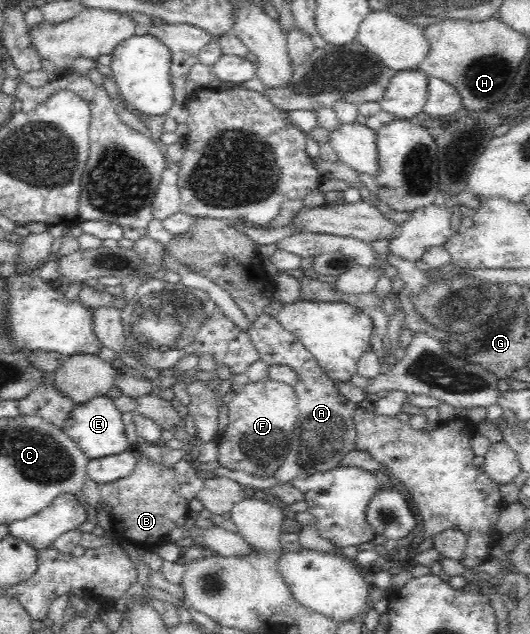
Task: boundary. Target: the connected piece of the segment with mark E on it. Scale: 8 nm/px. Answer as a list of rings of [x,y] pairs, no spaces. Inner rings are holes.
[[[97,396],[73,410],[72,416],[65,422],[62,431],[79,445],[87,459],[105,458],[131,450],[127,441],[122,414],[117,410],[114,400],[107,396]]]

